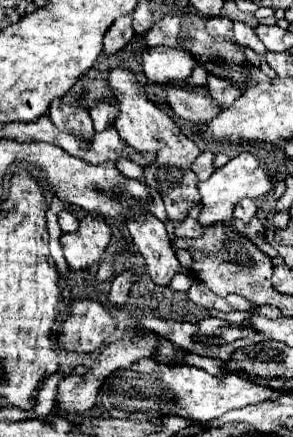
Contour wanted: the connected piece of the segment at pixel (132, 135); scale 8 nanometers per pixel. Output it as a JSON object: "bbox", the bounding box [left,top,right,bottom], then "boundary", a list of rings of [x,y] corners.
{"bbox":[109,67,201,223],"boundary":[[[115,67],[109,73],[109,87],[117,97],[119,103],[119,115],[115,119],[115,129],[119,131],[121,139],[131,145],[137,151],[153,151],[155,159],[151,165],[147,165],[147,185],[157,191],[167,207],[167,217],[171,223],[179,223],[189,215],[189,209],[199,203],[199,177],[191,171],[193,161],[201,153],[199,147],[185,135],[181,129],[173,123],[173,119],[159,109],[149,97],[145,95],[143,87],[137,85],[137,79],[131,71]]]}

